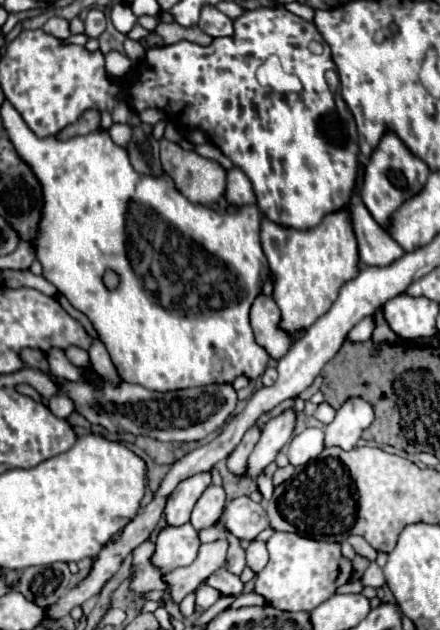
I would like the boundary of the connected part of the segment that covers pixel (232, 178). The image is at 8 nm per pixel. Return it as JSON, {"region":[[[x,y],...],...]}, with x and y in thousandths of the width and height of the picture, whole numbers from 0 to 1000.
{"region":[[[527,267],[527,270],[514,273],[514,305],[509,305],[509,311],[527,327],[582,324],[582,311],[577,311],[577,302],[568,295],[568,286],[541,267]]]}

